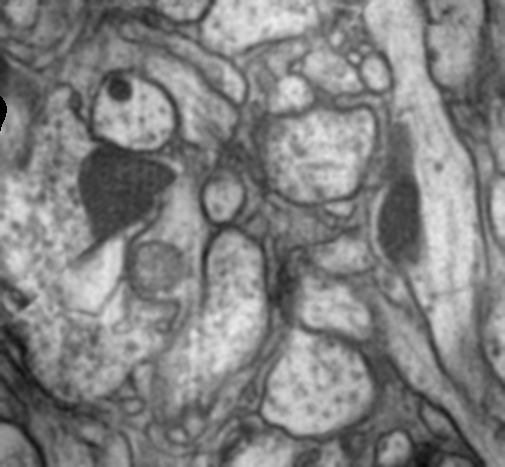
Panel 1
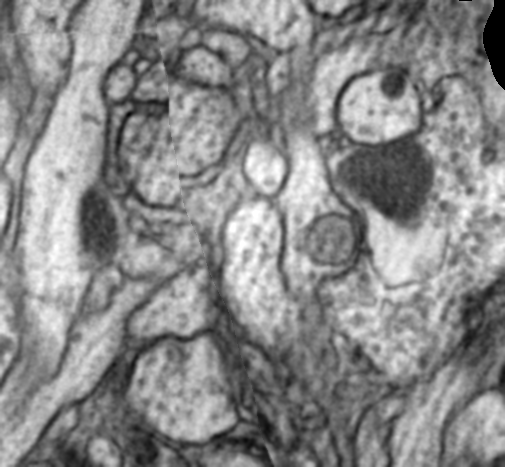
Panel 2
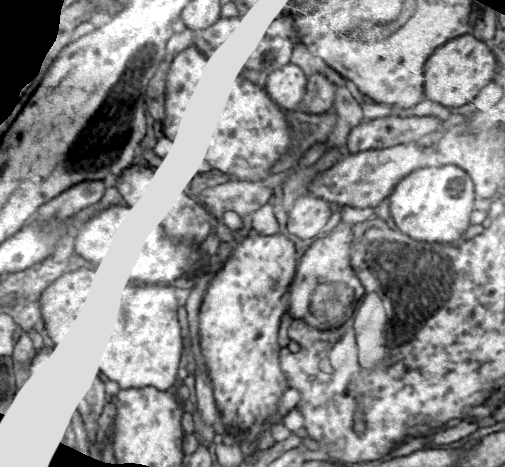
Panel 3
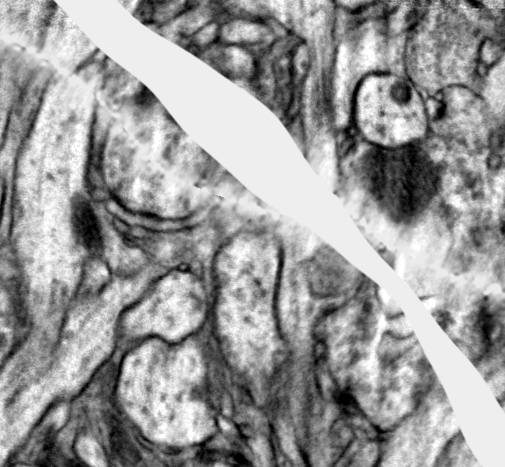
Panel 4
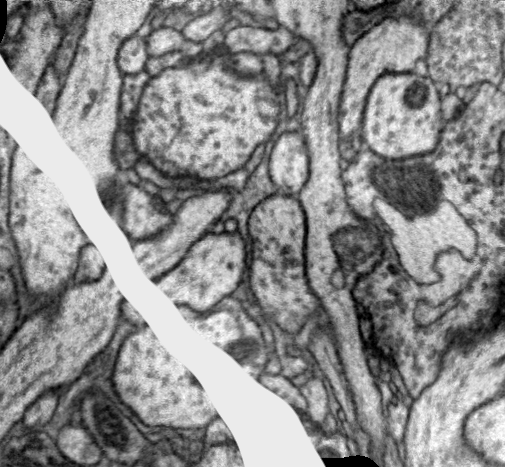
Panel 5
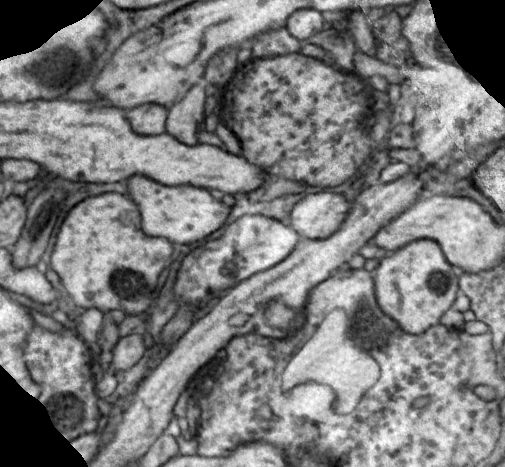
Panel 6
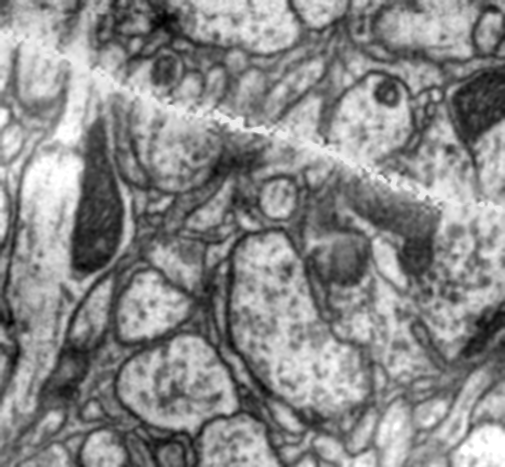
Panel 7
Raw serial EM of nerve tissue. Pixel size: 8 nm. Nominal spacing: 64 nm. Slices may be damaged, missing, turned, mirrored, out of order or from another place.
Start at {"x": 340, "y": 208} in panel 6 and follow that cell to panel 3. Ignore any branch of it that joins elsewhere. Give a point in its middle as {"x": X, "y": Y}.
{"x": 310, "y": 214}

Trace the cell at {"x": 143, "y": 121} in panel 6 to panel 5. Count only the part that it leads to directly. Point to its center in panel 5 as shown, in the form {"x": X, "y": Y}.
{"x": 93, "y": 260}

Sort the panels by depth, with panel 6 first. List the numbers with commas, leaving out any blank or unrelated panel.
6, 5, 4, 2, 1, 3, 7

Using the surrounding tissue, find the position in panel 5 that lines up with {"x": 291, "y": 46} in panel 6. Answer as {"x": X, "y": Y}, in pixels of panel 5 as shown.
{"x": 142, "y": 81}

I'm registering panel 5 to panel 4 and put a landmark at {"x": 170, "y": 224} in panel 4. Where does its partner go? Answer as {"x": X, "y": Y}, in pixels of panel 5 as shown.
{"x": 210, "y": 183}

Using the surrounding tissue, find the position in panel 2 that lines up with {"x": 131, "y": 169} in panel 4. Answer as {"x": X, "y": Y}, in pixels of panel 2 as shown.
{"x": 149, "y": 164}

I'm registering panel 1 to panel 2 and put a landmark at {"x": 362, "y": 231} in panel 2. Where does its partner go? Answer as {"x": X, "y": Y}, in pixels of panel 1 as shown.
{"x": 126, "y": 258}

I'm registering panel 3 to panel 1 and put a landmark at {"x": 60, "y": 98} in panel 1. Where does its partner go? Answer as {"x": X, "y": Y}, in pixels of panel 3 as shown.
{"x": 504, "y": 226}

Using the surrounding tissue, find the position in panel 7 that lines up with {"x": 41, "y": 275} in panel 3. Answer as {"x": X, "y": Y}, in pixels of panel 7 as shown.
{"x": 108, "y": 373}

